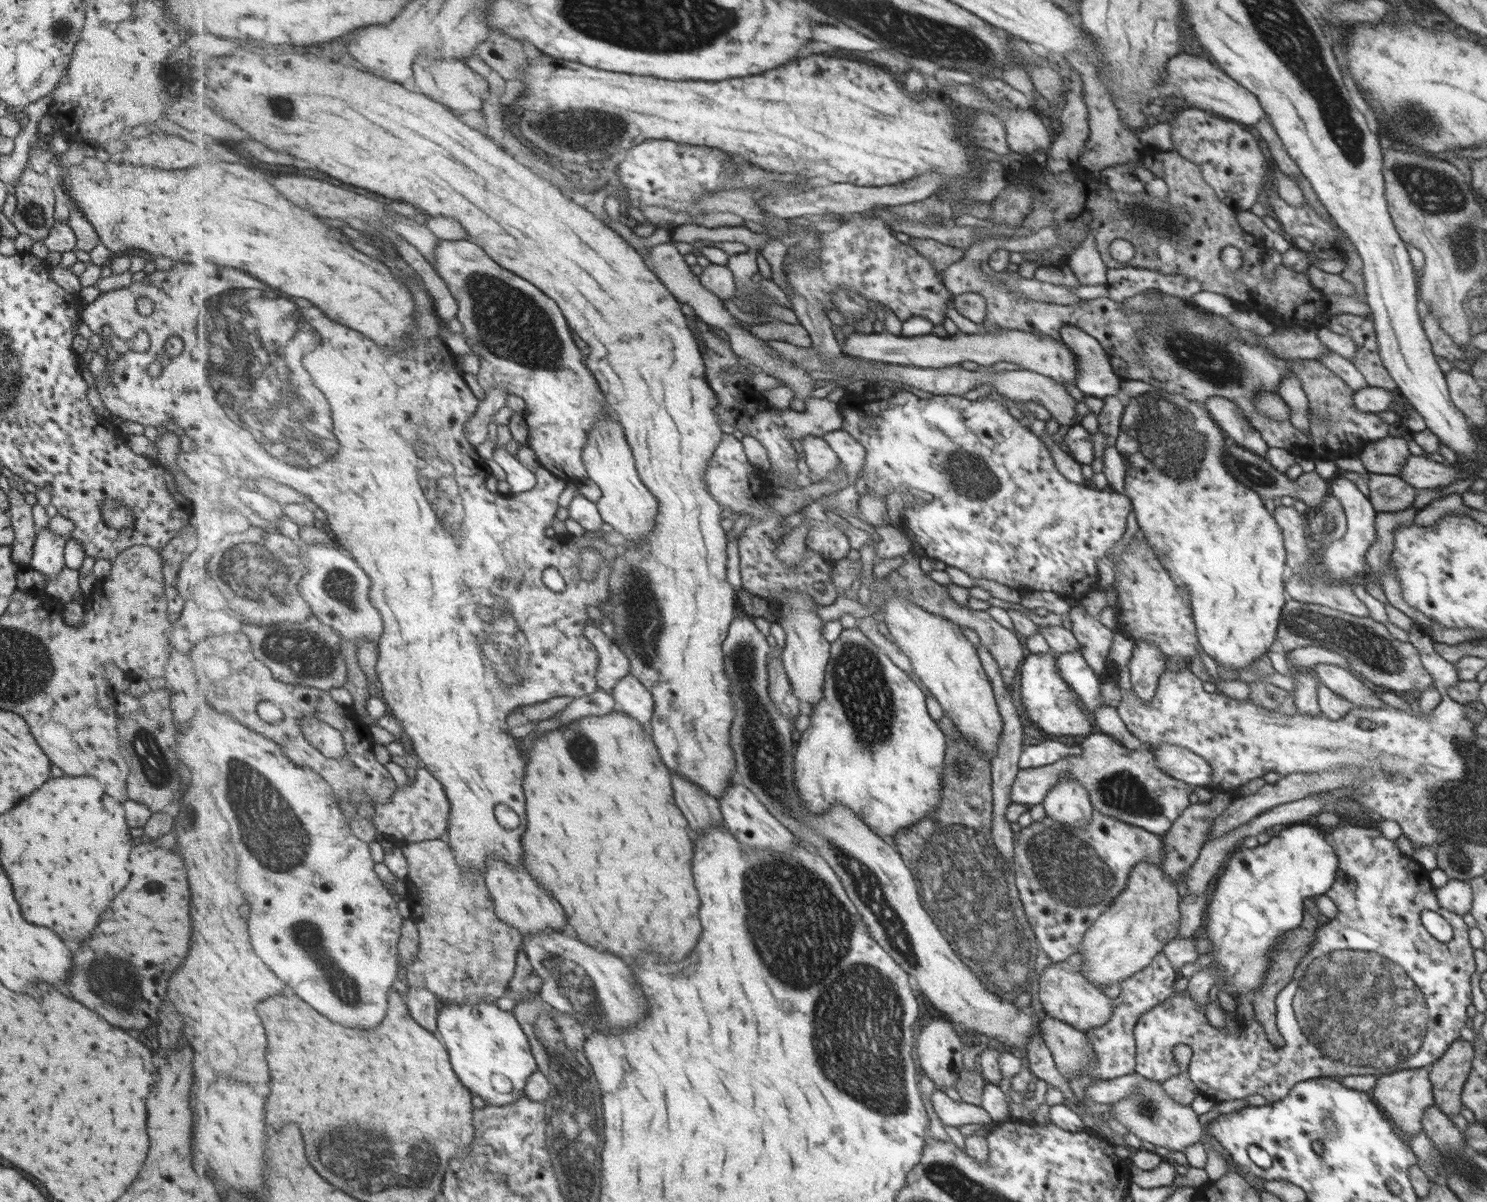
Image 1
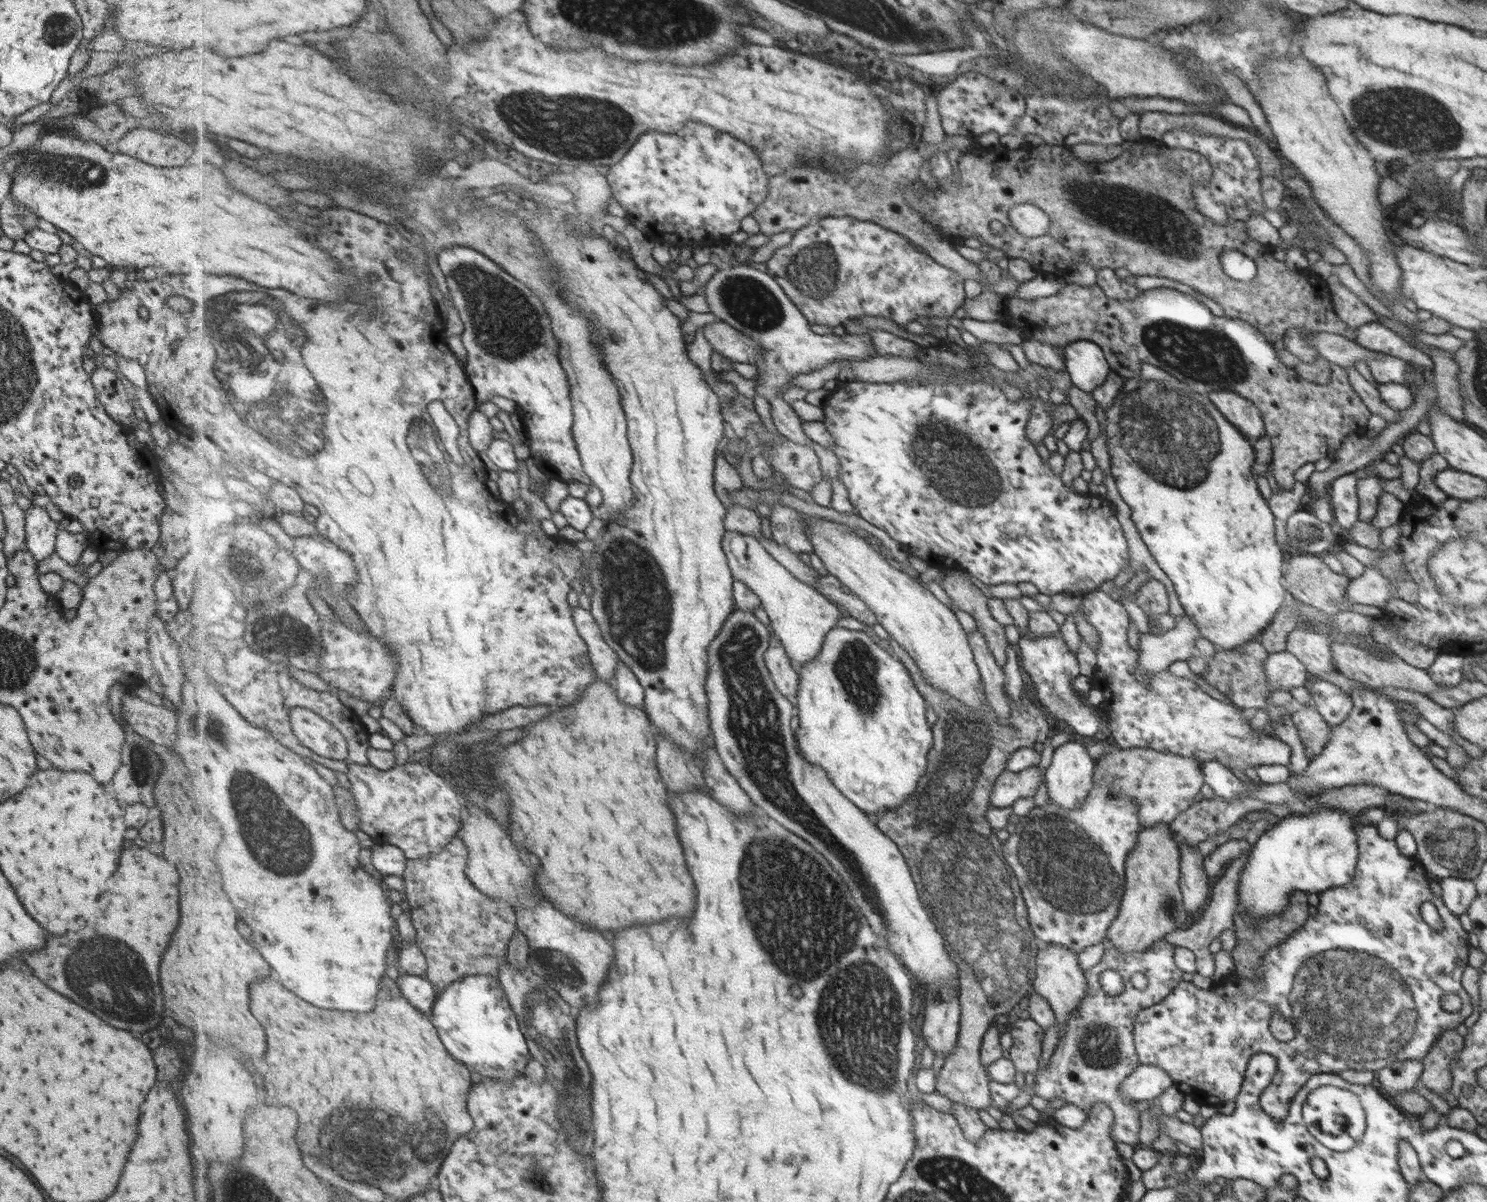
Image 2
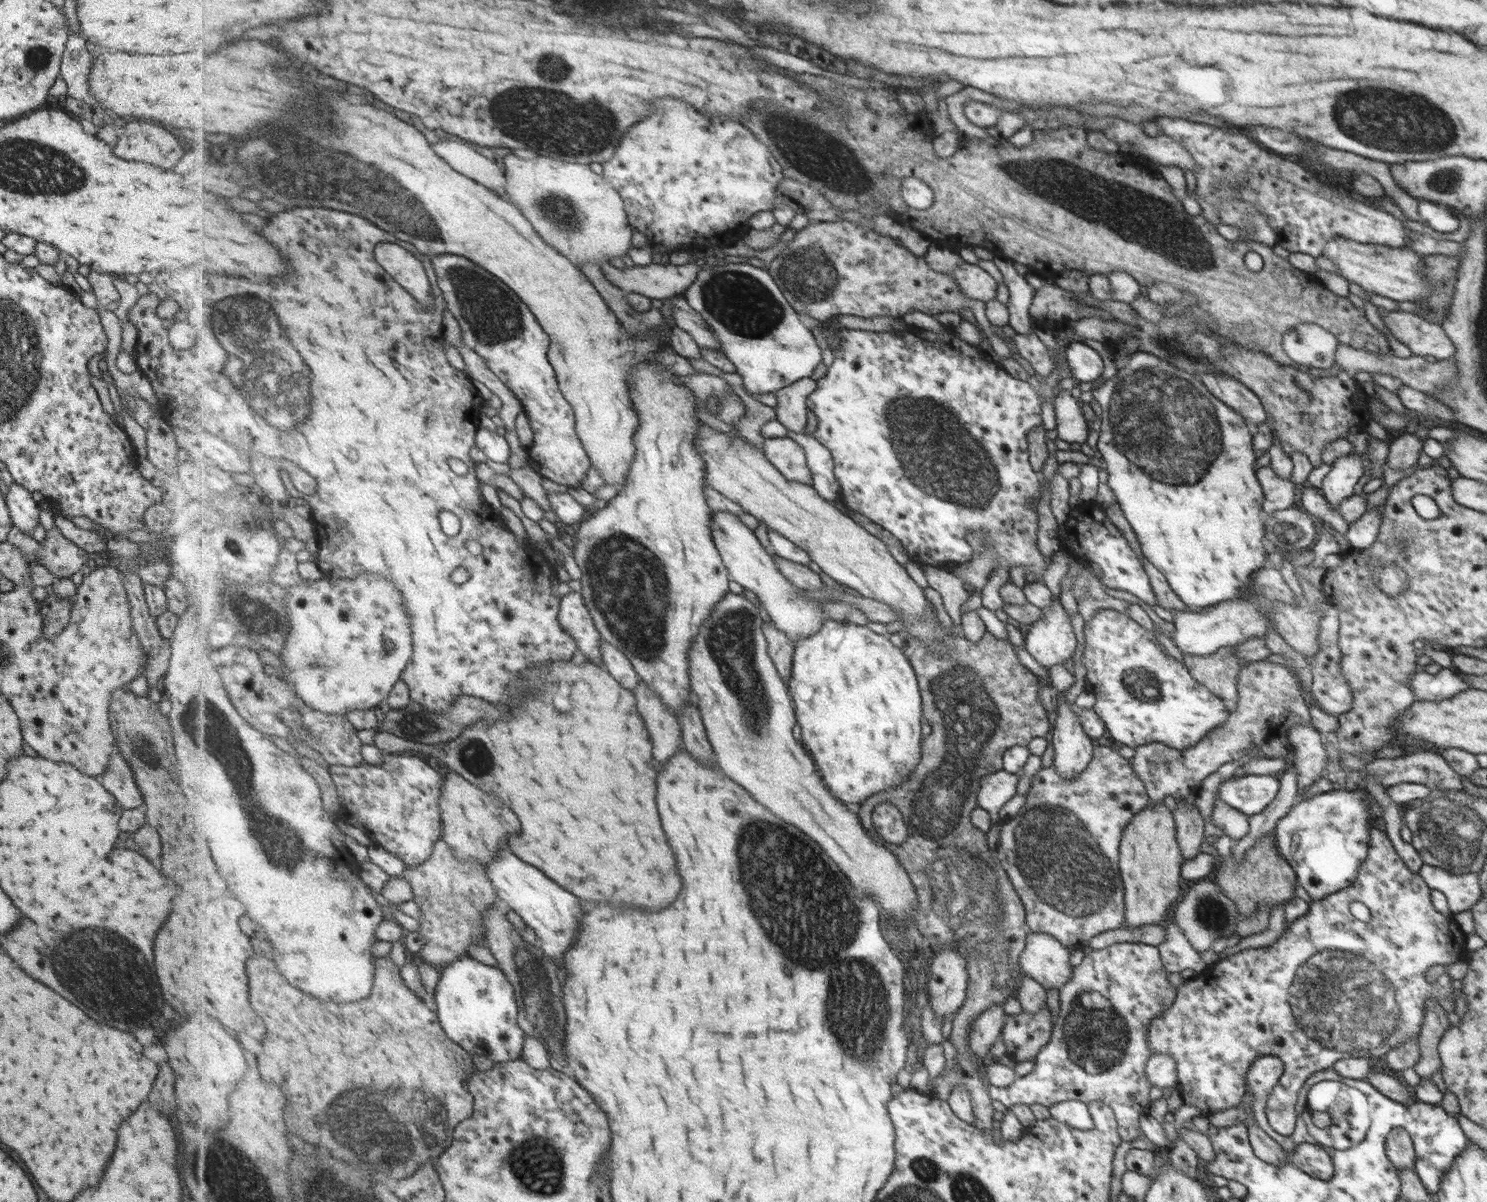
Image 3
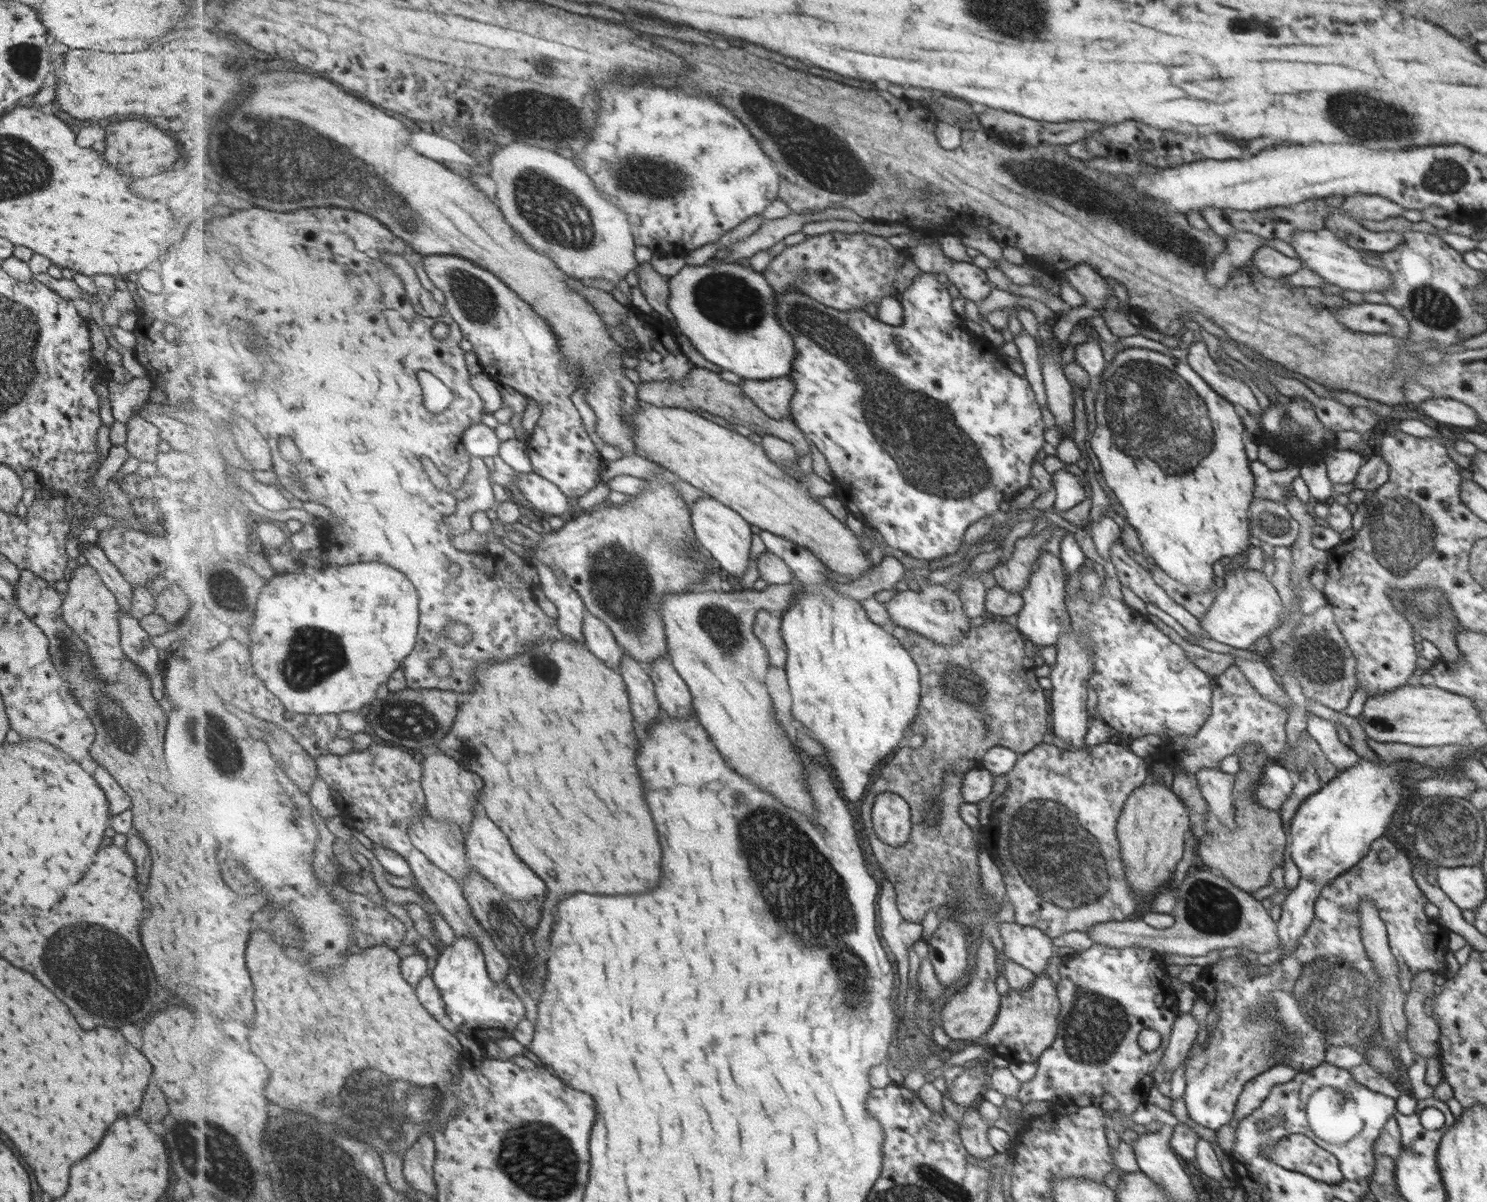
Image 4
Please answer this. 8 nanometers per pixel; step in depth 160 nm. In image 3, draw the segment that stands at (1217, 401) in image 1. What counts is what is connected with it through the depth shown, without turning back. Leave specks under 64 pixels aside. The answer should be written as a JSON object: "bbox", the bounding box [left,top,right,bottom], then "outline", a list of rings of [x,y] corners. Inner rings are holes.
{"bbox":[1200,372,1266,426],"outline":[[[1209,372],[1207,376],[1201,376],[1200,380],[1213,397],[1243,416],[1246,423],[1253,426],[1264,423],[1266,417],[1259,398],[1235,378],[1223,372]]]}

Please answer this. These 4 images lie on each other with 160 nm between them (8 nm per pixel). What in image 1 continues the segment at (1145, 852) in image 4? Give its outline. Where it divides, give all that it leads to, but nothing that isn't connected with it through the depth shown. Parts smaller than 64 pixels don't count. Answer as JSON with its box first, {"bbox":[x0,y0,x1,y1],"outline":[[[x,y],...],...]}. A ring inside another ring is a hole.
{"bbox":[1077,862,1180,989],"outline":[[[1149,862],[1135,864],[1129,872],[1125,891],[1113,900],[1084,935],[1078,952],[1084,963],[1081,973],[1078,969],[1077,972],[1102,989],[1143,970],[1155,954],[1177,936],[1180,929],[1177,902],[1177,888],[1160,866]]]}

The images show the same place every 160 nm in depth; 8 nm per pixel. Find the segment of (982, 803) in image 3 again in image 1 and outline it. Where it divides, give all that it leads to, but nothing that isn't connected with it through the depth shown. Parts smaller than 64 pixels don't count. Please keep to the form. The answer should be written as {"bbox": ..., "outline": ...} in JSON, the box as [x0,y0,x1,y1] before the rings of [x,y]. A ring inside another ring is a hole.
{"bbox":[1008,732,1193,835],"outline":[[[1101,732],[1085,736],[1080,748],[1082,751],[1079,755],[1069,755],[1037,768],[1018,769],[1008,794],[1010,802],[1029,806],[1042,803],[1044,796],[1060,782],[1061,777],[1073,777],[1084,786],[1093,810],[1157,835],[1168,831],[1172,822],[1189,804],[1187,796],[1193,786],[1187,786],[1159,769],[1149,749],[1140,745],[1128,749]]]}

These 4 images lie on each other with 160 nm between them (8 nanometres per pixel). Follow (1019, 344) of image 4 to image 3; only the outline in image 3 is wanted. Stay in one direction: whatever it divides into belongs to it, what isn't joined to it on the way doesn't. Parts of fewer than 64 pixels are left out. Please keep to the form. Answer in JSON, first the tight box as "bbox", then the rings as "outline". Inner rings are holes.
{"bbox":[992,253,1034,336],"outline":[[[994,253],[992,262],[1002,274],[1008,290],[1008,325],[1021,336],[1028,336],[1033,331],[1029,324],[1028,308],[1034,290],[1013,267],[1012,261],[1001,254]]]}

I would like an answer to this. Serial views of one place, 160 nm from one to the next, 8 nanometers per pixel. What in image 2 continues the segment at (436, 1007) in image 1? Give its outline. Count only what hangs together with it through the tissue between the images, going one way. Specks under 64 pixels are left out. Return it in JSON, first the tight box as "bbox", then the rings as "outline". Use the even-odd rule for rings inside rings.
{"bbox":[397,972,440,1017],"outline":[[[401,972],[397,981],[400,990],[408,997],[409,1002],[431,1017],[440,993],[432,981],[427,977],[412,975],[407,972]]]}

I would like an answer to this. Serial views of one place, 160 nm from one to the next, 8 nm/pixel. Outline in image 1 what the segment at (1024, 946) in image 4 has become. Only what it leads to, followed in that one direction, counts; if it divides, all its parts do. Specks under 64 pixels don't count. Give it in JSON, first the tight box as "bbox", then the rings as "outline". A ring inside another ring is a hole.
{"bbox":[1037,962,1112,1032],"outline":[[[1061,962],[1047,965],[1037,976],[1037,996],[1044,1012],[1055,1020],[1072,1026],[1081,1032],[1091,1031],[1093,1027],[1104,1026],[1112,1016],[1112,1003],[1097,988],[1093,988],[1077,970],[1065,970]]]}

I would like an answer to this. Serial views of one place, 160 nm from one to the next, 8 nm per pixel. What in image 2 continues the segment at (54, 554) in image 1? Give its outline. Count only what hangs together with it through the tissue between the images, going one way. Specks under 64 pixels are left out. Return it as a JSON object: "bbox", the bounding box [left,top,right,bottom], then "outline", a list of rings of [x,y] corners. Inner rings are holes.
{"bbox":[24,503,57,562],"outline":[[[32,503],[24,512],[25,550],[38,562],[54,550],[57,522],[49,519],[43,507]]]}

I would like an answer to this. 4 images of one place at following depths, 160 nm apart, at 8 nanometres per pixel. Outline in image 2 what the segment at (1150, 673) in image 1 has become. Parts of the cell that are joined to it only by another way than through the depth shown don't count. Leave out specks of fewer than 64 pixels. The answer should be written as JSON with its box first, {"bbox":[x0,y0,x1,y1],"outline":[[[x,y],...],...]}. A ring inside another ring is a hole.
{"bbox":[1137,613,1200,671],"outline":[[[1185,613],[1174,621],[1175,625],[1161,635],[1139,633],[1137,660],[1141,670],[1165,671],[1170,664],[1186,661],[1197,653],[1195,640],[1200,637],[1200,629]]]}

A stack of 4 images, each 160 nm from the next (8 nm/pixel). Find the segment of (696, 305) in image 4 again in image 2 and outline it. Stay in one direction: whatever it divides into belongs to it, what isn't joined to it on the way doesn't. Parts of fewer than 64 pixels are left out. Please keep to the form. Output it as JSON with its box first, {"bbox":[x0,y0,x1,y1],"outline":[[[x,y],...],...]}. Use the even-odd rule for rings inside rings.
{"bbox":[705,265,875,448],"outline":[[[737,265],[736,267],[726,267],[717,270],[710,278],[705,287],[706,304],[710,308],[710,312],[718,316],[720,320],[730,324],[733,328],[747,334],[753,340],[756,340],[762,346],[760,357],[754,362],[754,365],[760,371],[757,377],[757,395],[763,396],[770,404],[770,413],[774,420],[774,426],[785,438],[789,438],[791,442],[797,442],[801,446],[812,448],[811,439],[807,437],[807,432],[803,430],[802,420],[797,412],[789,406],[781,396],[781,388],[789,382],[793,382],[799,374],[809,374],[818,368],[823,368],[833,360],[847,360],[860,358],[860,356],[873,356],[875,349],[868,335],[844,335],[835,336],[833,333],[825,335],[815,334],[811,330],[811,323],[806,312],[801,312],[800,308],[792,301],[791,297],[784,291],[780,283],[772,277],[768,272],[761,272],[757,268],[748,265]]]}

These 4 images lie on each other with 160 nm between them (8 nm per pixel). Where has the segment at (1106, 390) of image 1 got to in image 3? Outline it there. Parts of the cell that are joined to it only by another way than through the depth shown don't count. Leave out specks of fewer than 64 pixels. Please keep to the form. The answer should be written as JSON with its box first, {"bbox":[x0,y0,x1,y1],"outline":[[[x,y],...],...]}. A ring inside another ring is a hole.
{"bbox":[1064,340,1103,383],"outline":[[[1071,340],[1064,350],[1069,372],[1079,383],[1093,382],[1101,374],[1103,364],[1099,354],[1081,340]]]}

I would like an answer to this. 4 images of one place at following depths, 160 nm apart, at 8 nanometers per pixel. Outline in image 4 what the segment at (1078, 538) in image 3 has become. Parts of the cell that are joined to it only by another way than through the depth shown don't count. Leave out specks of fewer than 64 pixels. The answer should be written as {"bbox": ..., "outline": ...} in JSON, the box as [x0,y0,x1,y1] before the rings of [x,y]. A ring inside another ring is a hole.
{"bbox":[1109,541,1202,636],"outline":[[[1118,541],[1113,543],[1109,549],[1109,560],[1123,587],[1131,590],[1143,602],[1155,604],[1157,608],[1179,622],[1192,636],[1202,636],[1202,628],[1198,619],[1169,597],[1168,593],[1152,579],[1149,571],[1143,570],[1143,567],[1139,568],[1137,563],[1125,554],[1125,550],[1119,546]]]}

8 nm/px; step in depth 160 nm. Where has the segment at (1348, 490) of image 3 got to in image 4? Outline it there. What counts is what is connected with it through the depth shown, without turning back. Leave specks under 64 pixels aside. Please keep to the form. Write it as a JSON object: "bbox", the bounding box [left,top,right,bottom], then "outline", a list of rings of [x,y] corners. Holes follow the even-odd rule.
{"bbox":[1325,451,1363,484],"outline":[[[1333,451],[1325,458],[1326,475],[1331,484],[1352,482],[1363,464],[1359,453],[1354,451]]]}

